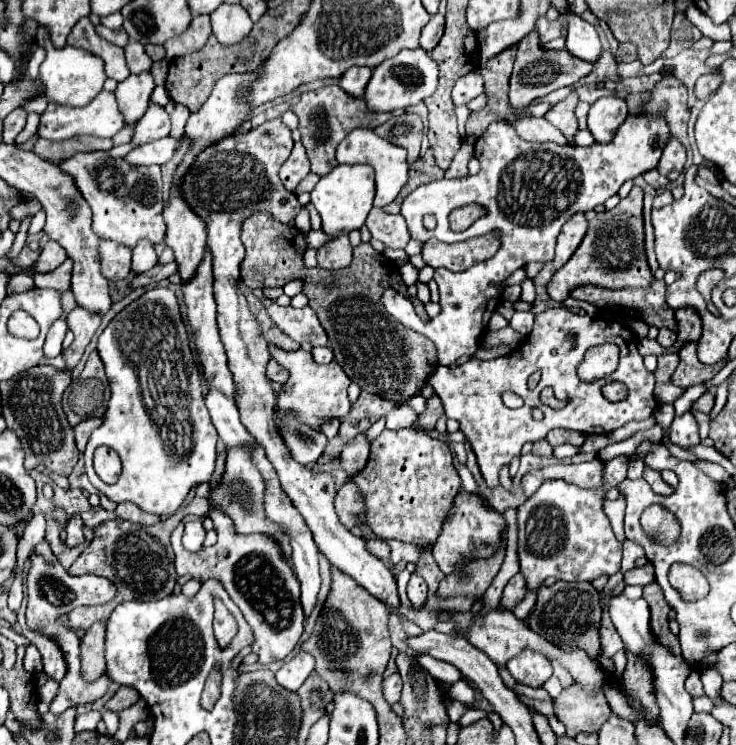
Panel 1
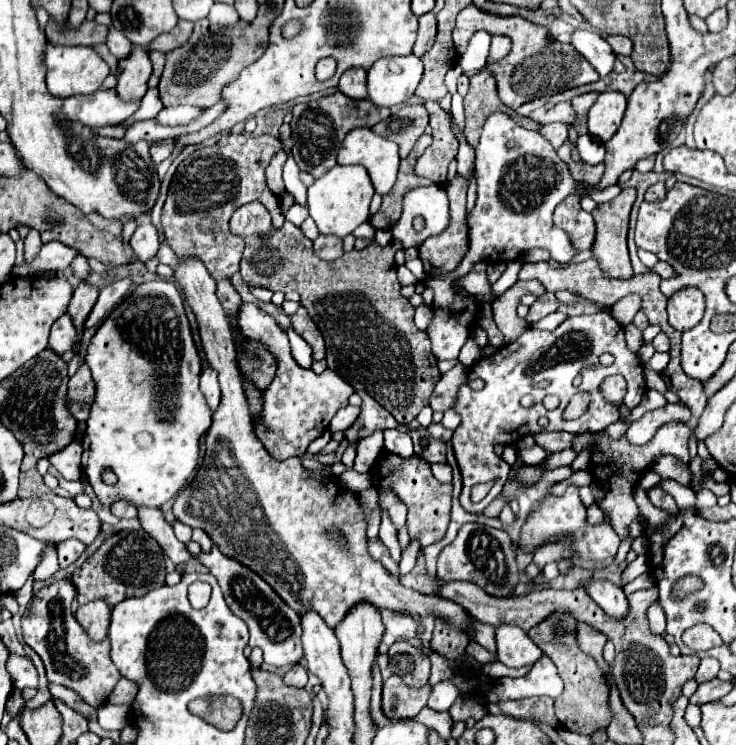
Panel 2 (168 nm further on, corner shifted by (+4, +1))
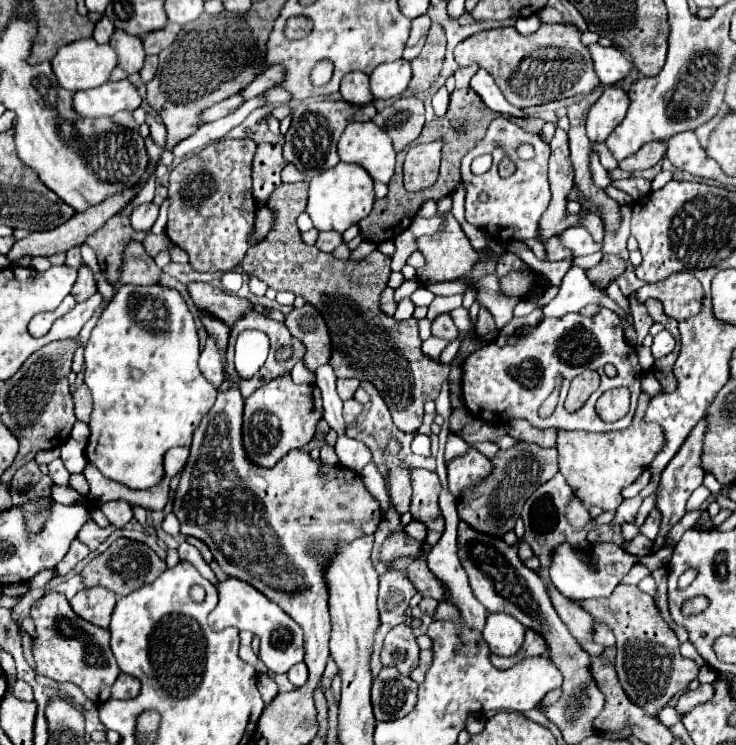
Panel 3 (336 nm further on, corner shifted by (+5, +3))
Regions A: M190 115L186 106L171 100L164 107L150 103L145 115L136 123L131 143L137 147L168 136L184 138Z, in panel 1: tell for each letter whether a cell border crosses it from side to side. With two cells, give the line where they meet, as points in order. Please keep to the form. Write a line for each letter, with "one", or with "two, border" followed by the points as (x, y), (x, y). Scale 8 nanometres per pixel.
A: two, border (164, 106), (164, 110), (170, 120), (169, 135)

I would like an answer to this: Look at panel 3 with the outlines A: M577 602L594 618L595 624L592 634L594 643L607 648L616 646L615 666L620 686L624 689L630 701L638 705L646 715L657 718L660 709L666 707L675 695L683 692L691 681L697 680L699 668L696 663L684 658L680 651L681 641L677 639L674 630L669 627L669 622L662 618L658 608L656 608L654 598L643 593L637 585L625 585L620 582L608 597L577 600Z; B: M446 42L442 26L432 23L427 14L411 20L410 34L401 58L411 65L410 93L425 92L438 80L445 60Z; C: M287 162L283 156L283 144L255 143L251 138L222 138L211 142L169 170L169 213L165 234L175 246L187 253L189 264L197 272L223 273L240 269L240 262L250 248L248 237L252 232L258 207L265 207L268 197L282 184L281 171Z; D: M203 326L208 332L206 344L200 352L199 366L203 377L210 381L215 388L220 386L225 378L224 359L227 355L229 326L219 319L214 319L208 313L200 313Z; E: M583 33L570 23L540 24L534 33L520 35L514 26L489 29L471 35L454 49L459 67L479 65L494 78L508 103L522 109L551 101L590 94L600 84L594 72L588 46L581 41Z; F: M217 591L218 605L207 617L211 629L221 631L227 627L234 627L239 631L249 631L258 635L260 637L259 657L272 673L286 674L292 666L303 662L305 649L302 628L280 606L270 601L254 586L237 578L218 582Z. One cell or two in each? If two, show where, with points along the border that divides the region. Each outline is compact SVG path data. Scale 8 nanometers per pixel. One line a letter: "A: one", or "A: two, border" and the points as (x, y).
A: two, border (595, 622), (602, 622), (613, 632), (615, 644)
B: two, border (432, 23), (419, 53), (409, 61)
C: two, border (257, 144), (251, 161), (250, 175), (252, 196), (258, 206)
D: two, border (208, 334), (216, 340), (223, 359)
E: one
F: one

